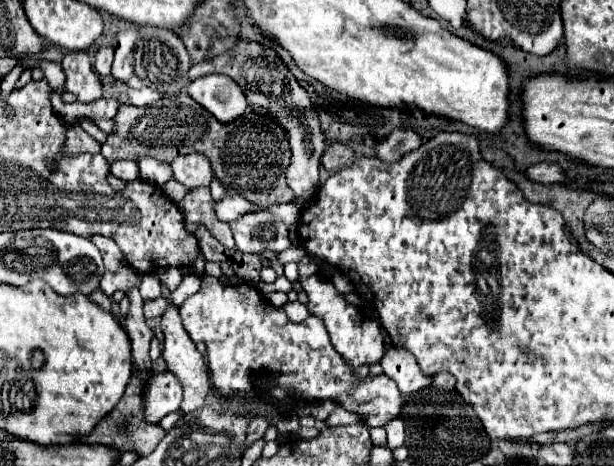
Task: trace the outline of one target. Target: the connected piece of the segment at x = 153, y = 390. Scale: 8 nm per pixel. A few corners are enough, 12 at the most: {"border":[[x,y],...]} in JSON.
{"border":[[170,371],[146,383],[144,419],[158,423],[182,403],[182,385]]}

